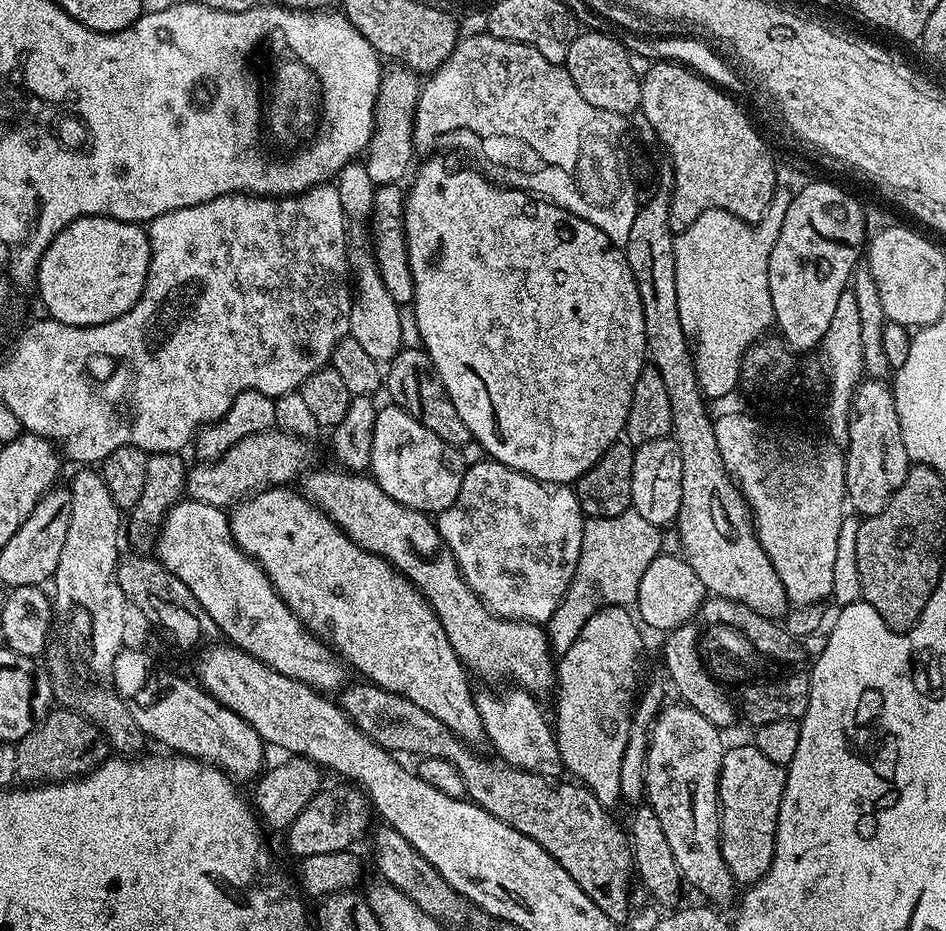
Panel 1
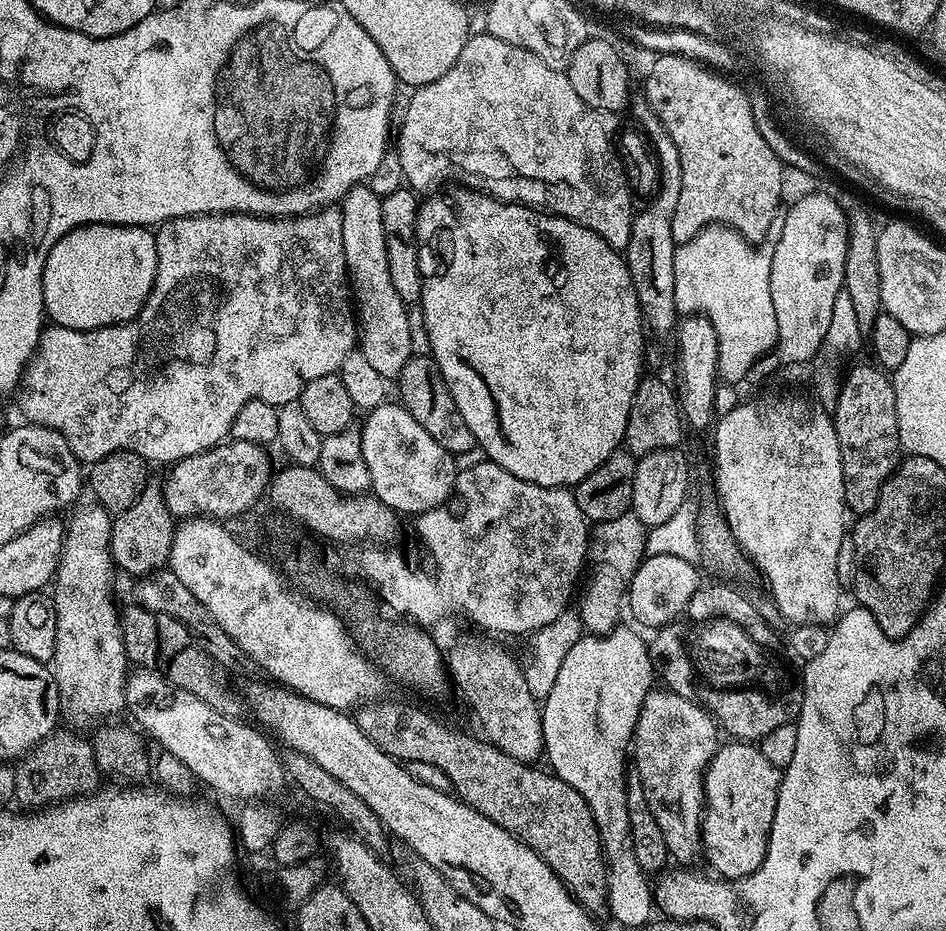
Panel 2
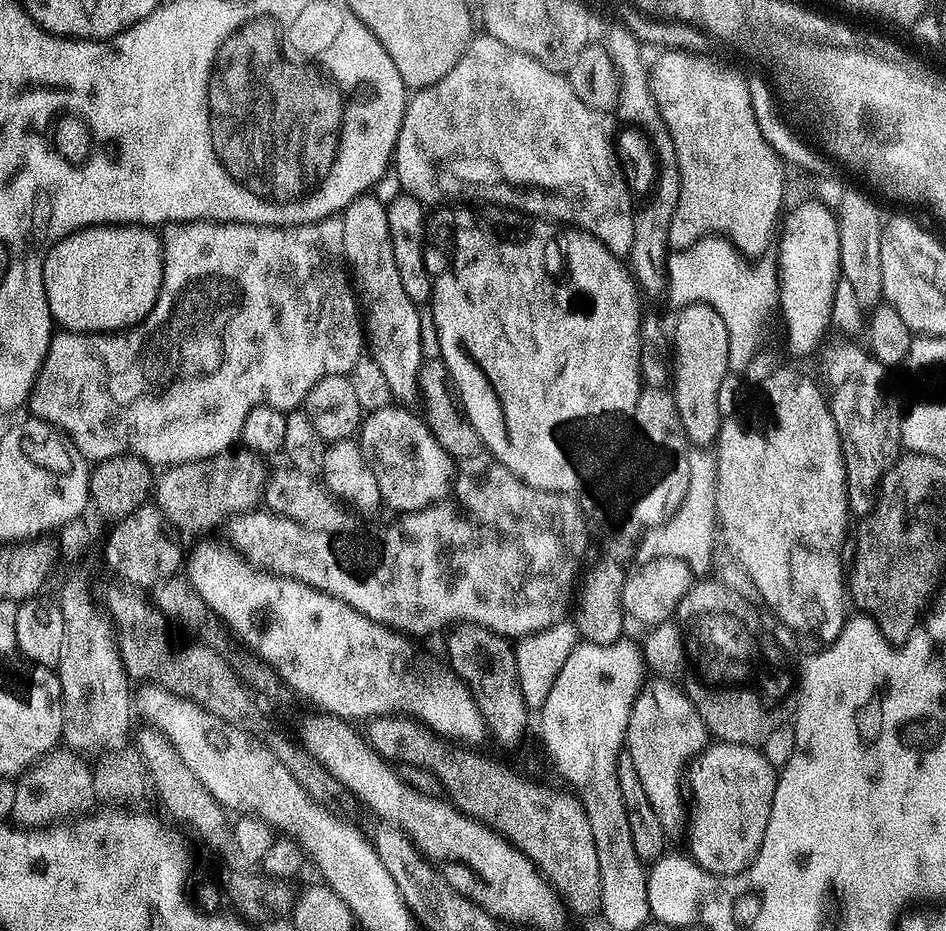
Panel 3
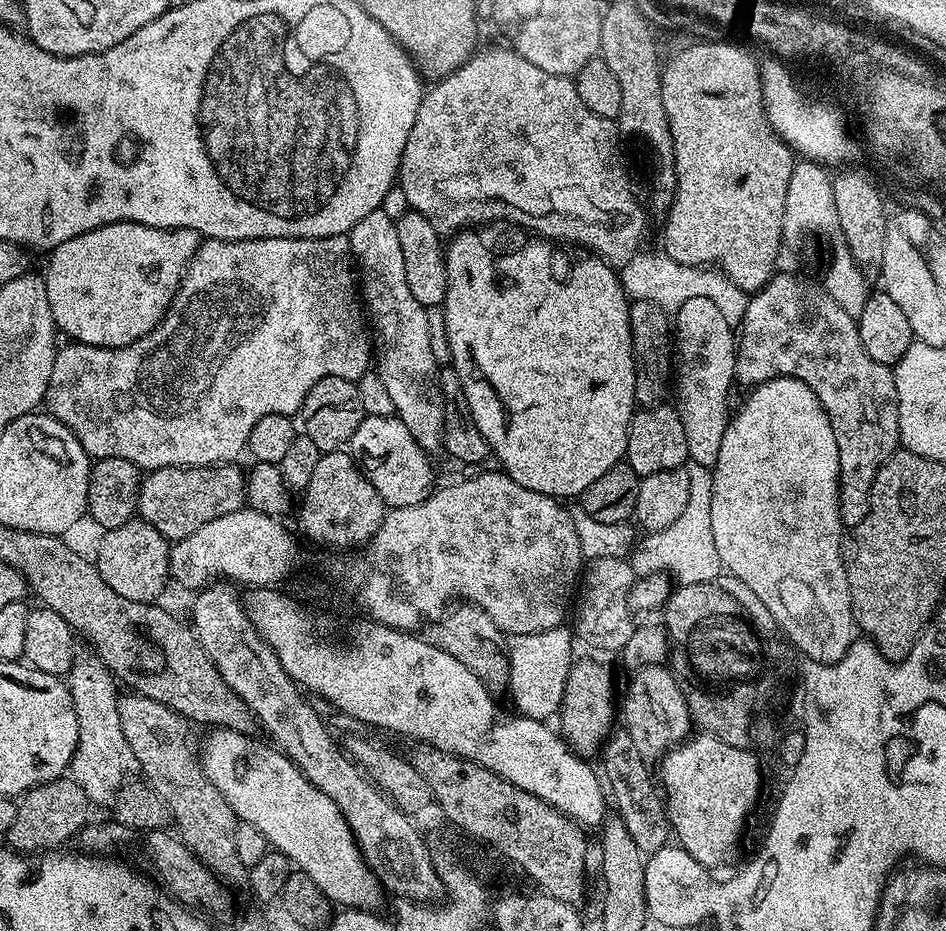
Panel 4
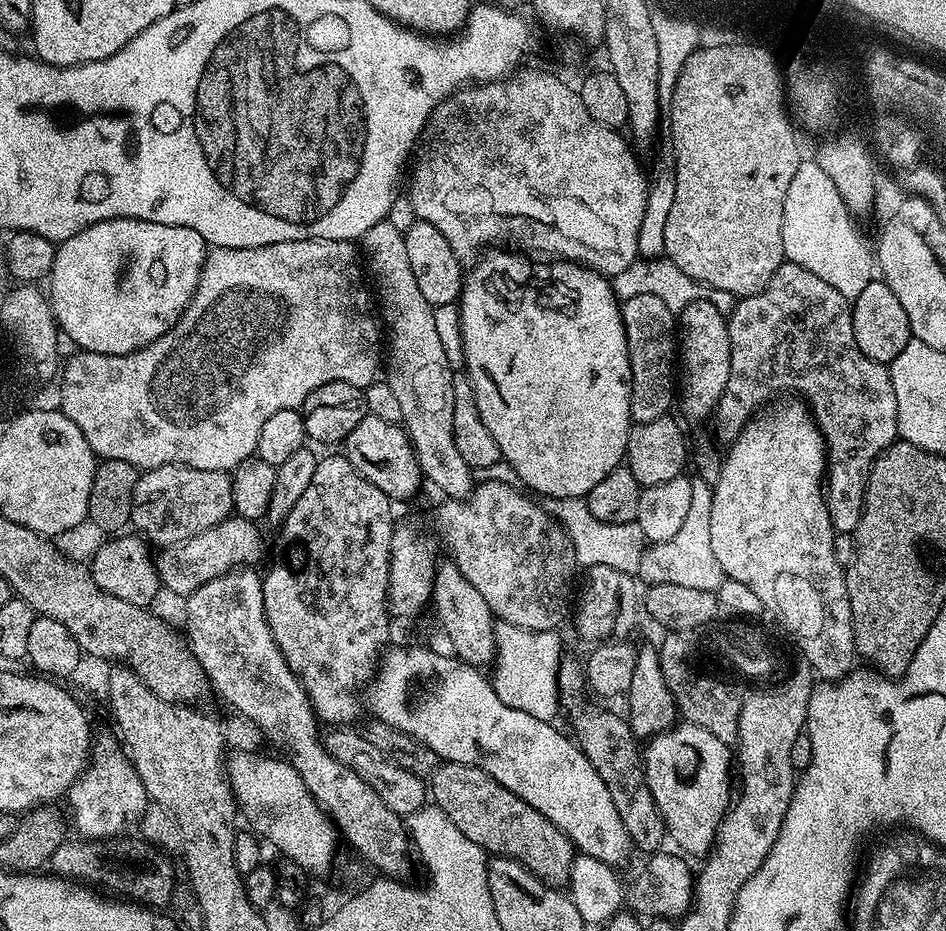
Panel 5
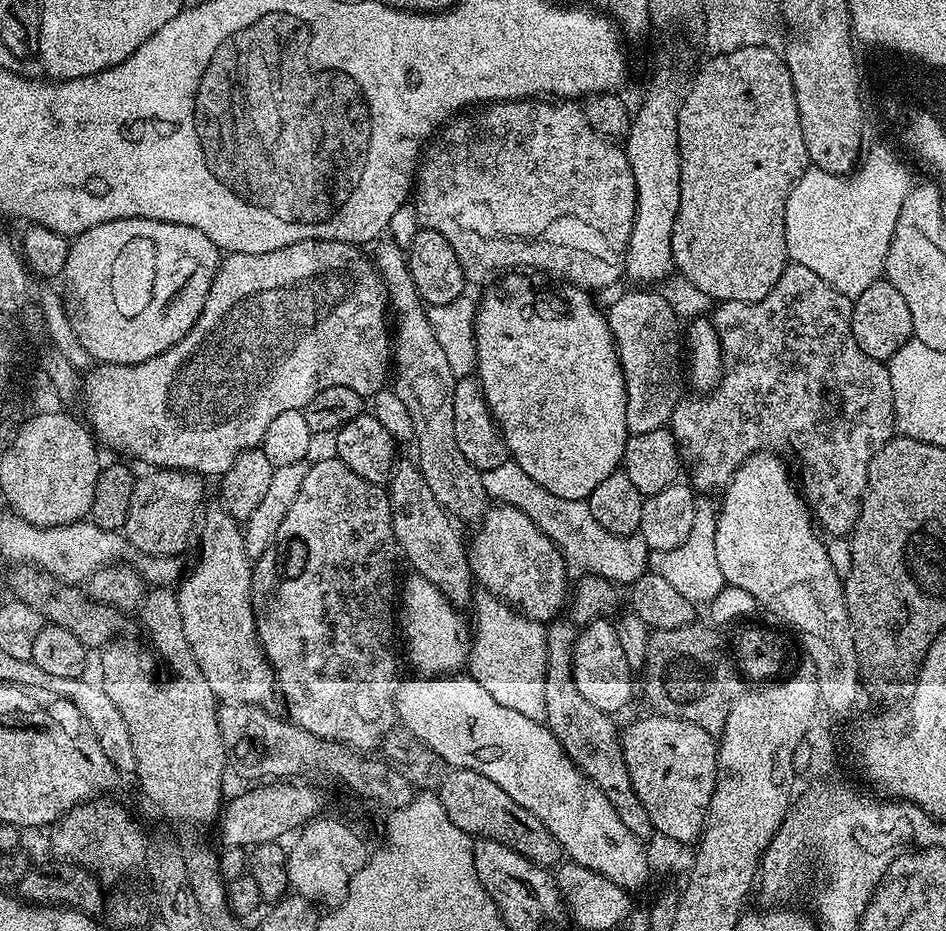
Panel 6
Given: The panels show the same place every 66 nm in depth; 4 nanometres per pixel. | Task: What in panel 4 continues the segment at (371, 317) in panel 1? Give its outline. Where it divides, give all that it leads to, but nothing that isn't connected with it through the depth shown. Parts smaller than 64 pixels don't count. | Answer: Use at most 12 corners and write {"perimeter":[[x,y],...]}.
{"perimeter":[[396,222],[347,233],[378,371],[424,452],[444,443],[429,309],[407,285]]}

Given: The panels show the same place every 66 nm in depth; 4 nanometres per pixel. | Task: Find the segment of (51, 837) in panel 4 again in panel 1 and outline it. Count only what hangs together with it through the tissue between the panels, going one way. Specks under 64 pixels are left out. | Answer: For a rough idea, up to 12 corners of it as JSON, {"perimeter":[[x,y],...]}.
{"perimeter":[[60,706],[15,741],[17,781],[39,786],[96,767],[98,729]]}

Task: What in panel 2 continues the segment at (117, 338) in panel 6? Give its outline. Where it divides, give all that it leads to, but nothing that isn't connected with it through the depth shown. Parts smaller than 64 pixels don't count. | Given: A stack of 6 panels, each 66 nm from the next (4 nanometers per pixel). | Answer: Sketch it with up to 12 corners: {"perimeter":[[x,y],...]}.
{"perimeter":[[86,224],[44,263],[44,311],[125,324],[152,293],[147,227]]}

